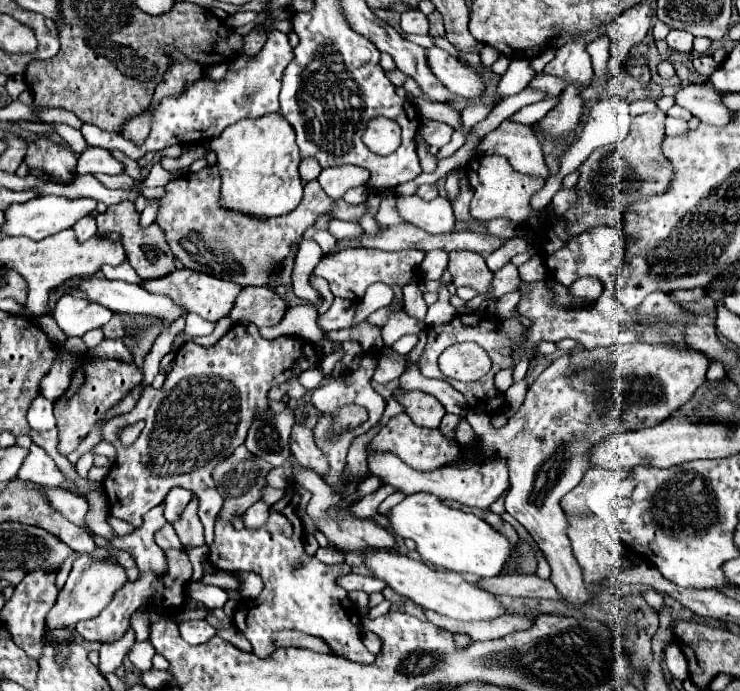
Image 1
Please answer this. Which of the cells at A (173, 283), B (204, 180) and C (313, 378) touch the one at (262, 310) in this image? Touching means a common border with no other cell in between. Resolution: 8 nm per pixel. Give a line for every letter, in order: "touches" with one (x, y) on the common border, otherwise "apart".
A: touches (235, 301)
B: touches (255, 285)
C: apart

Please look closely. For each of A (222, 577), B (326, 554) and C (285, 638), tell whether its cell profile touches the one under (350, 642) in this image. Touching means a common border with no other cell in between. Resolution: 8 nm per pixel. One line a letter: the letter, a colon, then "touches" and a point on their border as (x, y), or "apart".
A: touches (227, 570)
B: touches (326, 563)
C: touches (304, 633)

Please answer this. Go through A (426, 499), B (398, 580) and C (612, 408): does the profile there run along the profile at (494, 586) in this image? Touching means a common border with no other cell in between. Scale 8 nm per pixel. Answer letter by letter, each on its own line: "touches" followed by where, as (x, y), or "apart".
A: touches (488, 577)
B: touches (484, 589)
C: touches (555, 588)

